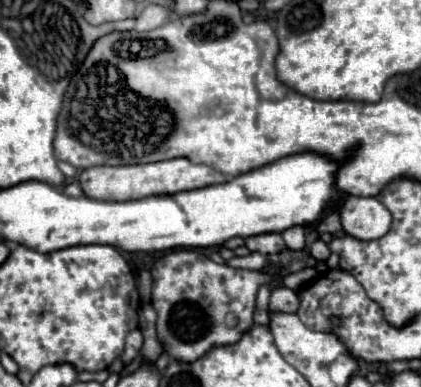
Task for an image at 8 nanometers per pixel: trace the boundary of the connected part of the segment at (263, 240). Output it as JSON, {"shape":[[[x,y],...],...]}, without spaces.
{"shape":[[[263,233],[263,235],[255,235],[255,237],[247,237],[245,247],[249,251],[271,255],[271,253],[279,253],[285,247],[285,243],[279,233]]]}

